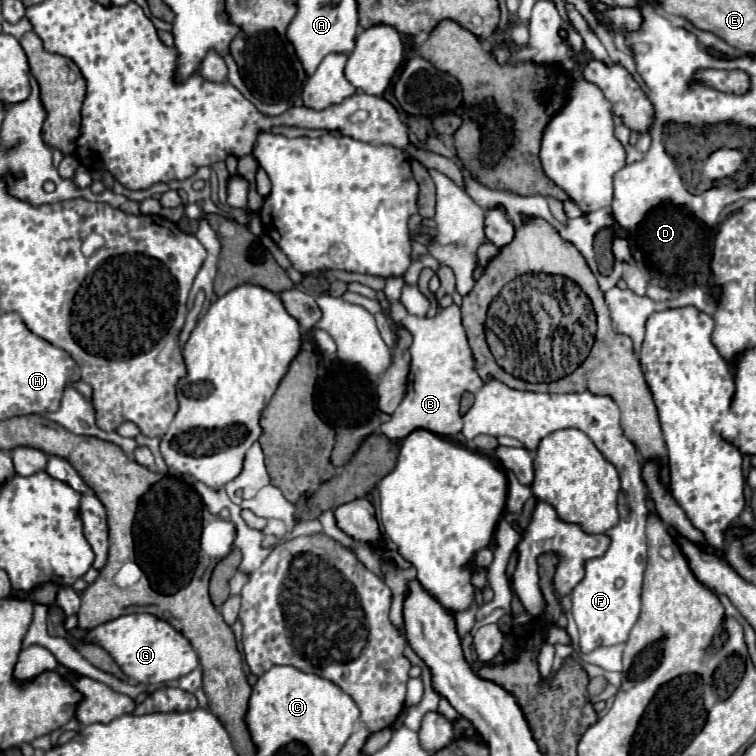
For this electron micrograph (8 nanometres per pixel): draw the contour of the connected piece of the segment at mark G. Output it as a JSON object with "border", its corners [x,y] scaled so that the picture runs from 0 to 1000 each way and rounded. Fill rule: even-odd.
{"border":[[[173,811],[147,819],[120,832],[110,843],[110,848],[136,856],[168,896],[181,898],[189,906],[208,906],[237,898],[253,890],[263,880],[263,869],[255,861],[253,851],[237,835],[231,835],[221,821],[197,811]]]}

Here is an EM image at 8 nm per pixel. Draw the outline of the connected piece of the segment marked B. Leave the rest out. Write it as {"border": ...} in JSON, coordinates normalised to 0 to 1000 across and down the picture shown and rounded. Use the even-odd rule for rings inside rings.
{"border":[[[515,366],[507,388],[515,398],[515,419],[546,443],[541,517],[517,554],[504,562],[504,573],[520,586],[530,586],[541,573],[552,567],[565,567],[581,578],[602,578],[604,573],[610,573],[612,565],[607,549],[610,522],[615,517],[631,517],[639,509],[636,499],[626,488],[626,467],[618,451],[615,433],[610,427],[610,411],[604,403],[597,403],[591,409],[581,409],[573,422],[544,417],[530,401],[533,377],[533,366]]]}

